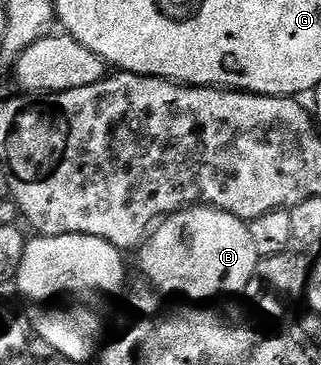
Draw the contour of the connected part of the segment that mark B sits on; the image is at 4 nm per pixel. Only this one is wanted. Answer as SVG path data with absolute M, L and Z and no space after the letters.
M193 205L191 207L183 208L183 216L177 217L175 213L163 218L149 232L148 236L144 238L142 244L139 246L138 254L140 253L140 269L145 273L147 280L151 283L152 287L158 290L161 294L169 295L168 293L177 293L177 298L187 299L192 303L212 303L215 297L228 297L231 293L236 295L243 294L246 283L250 283L250 275L254 275L254 267L258 267L260 256L254 247L254 239L250 239L250 231L248 230L248 222L240 217L227 213L222 209L213 208L210 205Z

